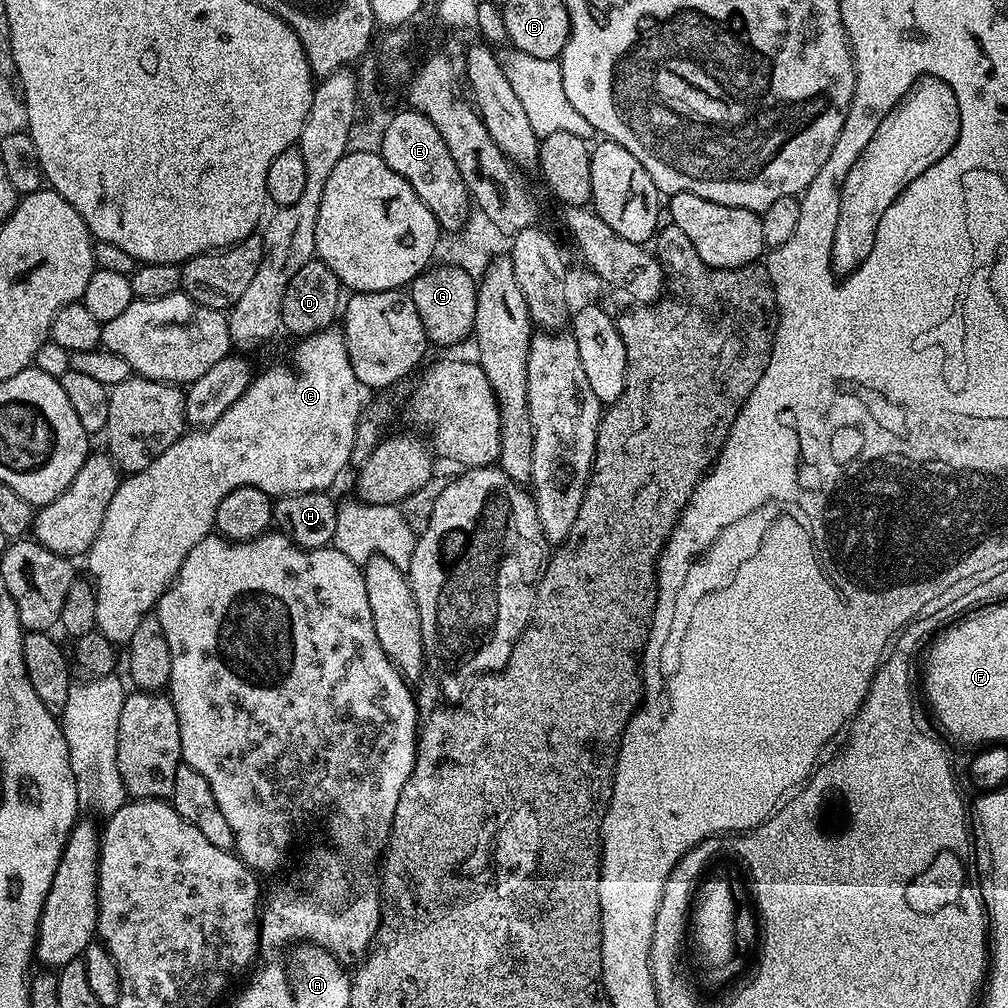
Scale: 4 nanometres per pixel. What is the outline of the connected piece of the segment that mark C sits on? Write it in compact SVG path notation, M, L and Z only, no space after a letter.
M329 326L323 332L315 332L312 336L303 337L297 344L300 345L297 346L296 353L292 356L292 368L272 368L269 372L262 373L261 376L259 373L242 394L242 398L238 398L238 402L234 402L234 406L230 406L230 410L226 410L226 414L222 414L222 418L218 418L218 422L214 422L209 428L185 431L184 435L174 442L174 446L170 446L165 452L158 454L158 458L154 458L154 462L150 462L150 466L146 466L146 470L138 470L125 475L121 479L118 490L114 490L114 498L110 498L110 506L106 506L106 518L102 518L102 526L86 553L89 572L87 575L96 589L95 631L101 632L111 644L127 646L130 638L134 638L134 630L138 630L138 622L142 622L142 618L155 609L162 594L176 581L178 570L182 570L182 562L186 562L186 554L190 554L190 550L194 550L194 546L198 546L198 542L202 542L202 538L213 535L216 527L216 511L222 498L226 498L226 494L239 488L257 488L273 498L293 496L299 492L323 492L331 489L331 484L339 478L340 471L344 467L349 467L362 407L362 399L360 400L362 386L354 374L354 366L350 366L350 354L346 350L344 333L339 327Z

